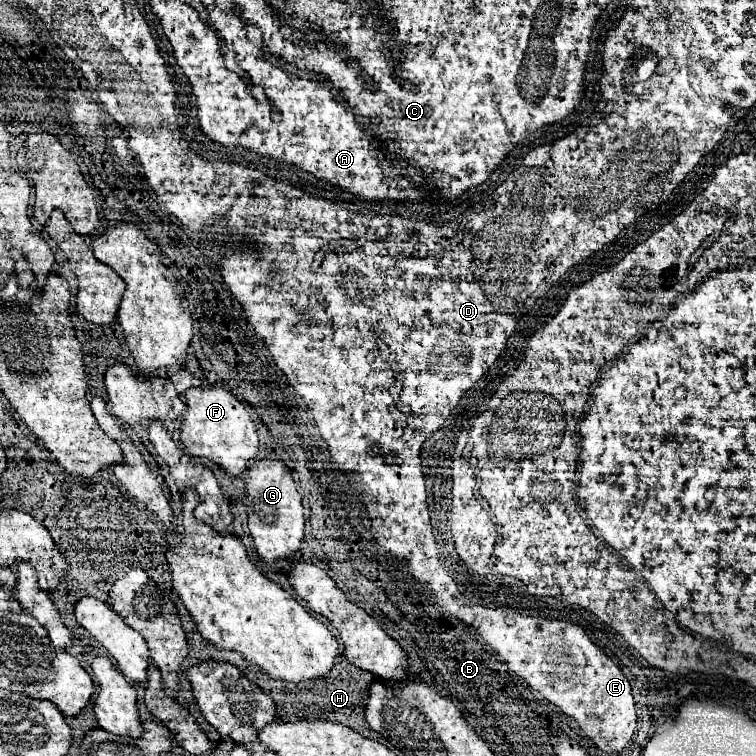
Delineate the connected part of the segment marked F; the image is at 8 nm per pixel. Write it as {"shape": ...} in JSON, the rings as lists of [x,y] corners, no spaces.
{"shape":[[[190,388],[184,394],[184,400],[186,414],[180,428],[180,440],[188,454],[216,462],[232,476],[246,470],[250,460],[258,458],[258,432],[252,420],[254,412],[232,392],[222,388]]]}

